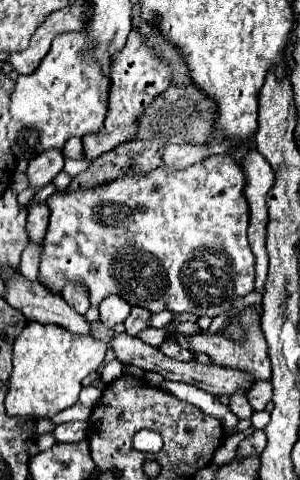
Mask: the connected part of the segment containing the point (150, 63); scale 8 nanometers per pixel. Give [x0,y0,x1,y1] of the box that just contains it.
[82,28,170,160]

